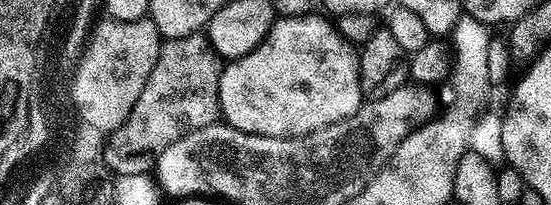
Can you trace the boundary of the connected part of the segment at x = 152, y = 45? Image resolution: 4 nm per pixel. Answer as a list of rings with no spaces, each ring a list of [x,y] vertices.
[[[149,18],[136,22],[100,20],[93,25],[83,50],[84,63],[78,76],[77,101],[86,120],[114,132],[126,121],[128,114],[132,114],[132,106],[136,106],[136,98],[140,98],[140,90],[144,90],[148,74],[152,74],[152,66],[156,66],[164,40]]]

